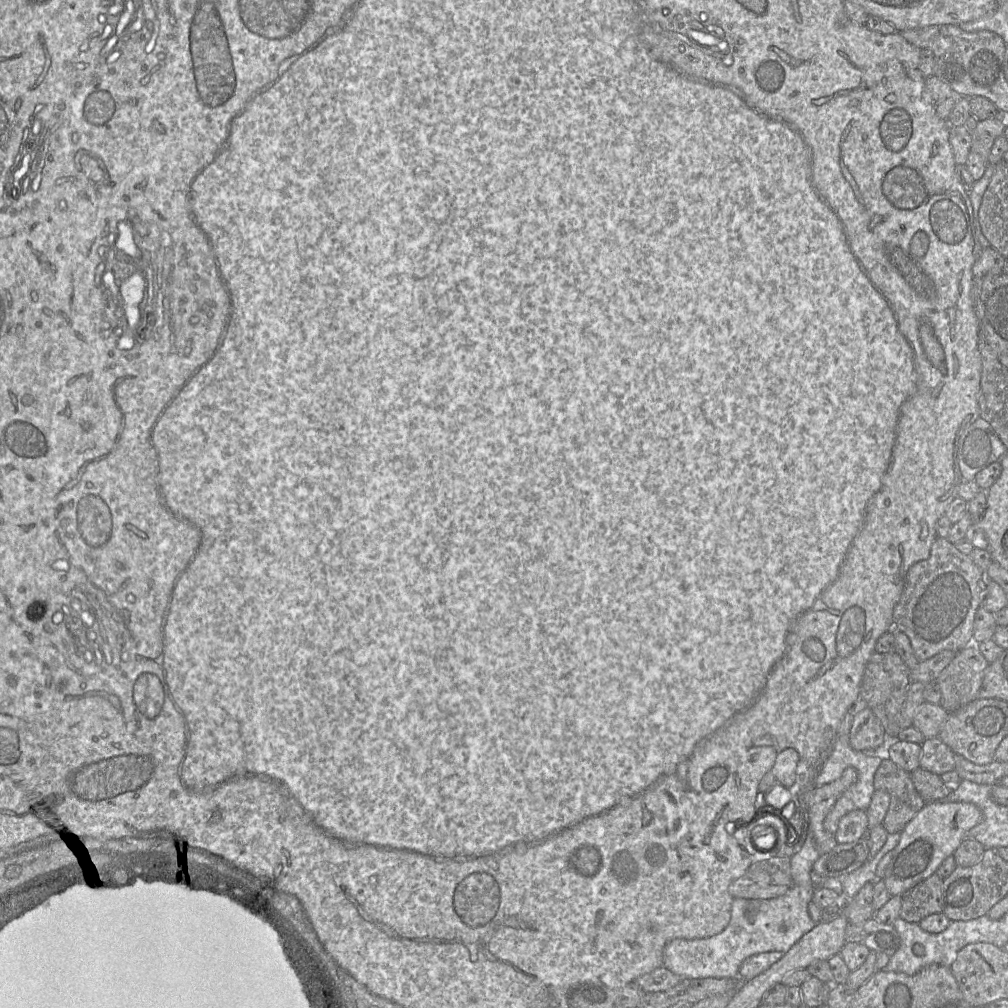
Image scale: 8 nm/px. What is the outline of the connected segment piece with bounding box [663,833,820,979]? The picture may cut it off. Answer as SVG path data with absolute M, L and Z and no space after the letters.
M809 833L800 851L791 857L792 886L786 894L773 899L734 898L731 907L731 918L727 927L720 933L702 939L673 939L665 947L663 966L682 978L737 978L742 962L750 956L778 951L786 953L806 933L811 931L816 923L808 912L808 904L812 901L816 889L813 877L813 865L820 857L814 838Z

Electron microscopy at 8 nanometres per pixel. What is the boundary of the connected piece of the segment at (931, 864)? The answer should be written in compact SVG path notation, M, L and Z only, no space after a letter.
M927 802L900 832L897 846L891 851L892 859L883 877L891 896L901 896L920 881L934 874L940 864L965 838L965 833L982 819L980 809L968 802Z

